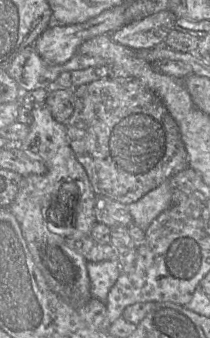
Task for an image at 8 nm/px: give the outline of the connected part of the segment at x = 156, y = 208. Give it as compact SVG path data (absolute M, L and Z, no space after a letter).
M167 179L129 205L133 223L146 231L152 222L169 207L171 199L170 179Z

